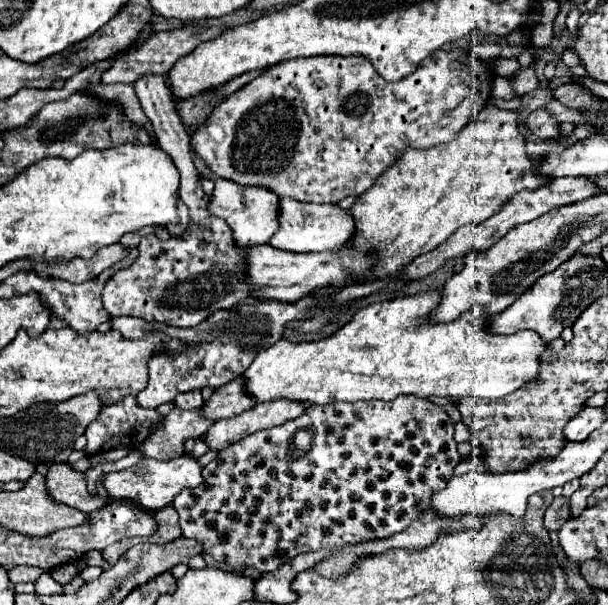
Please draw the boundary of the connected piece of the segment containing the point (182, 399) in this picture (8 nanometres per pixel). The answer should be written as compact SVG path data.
M189 391L189 393L179 393L175 397L175 405L181 409L199 409L203 405L201 391Z

